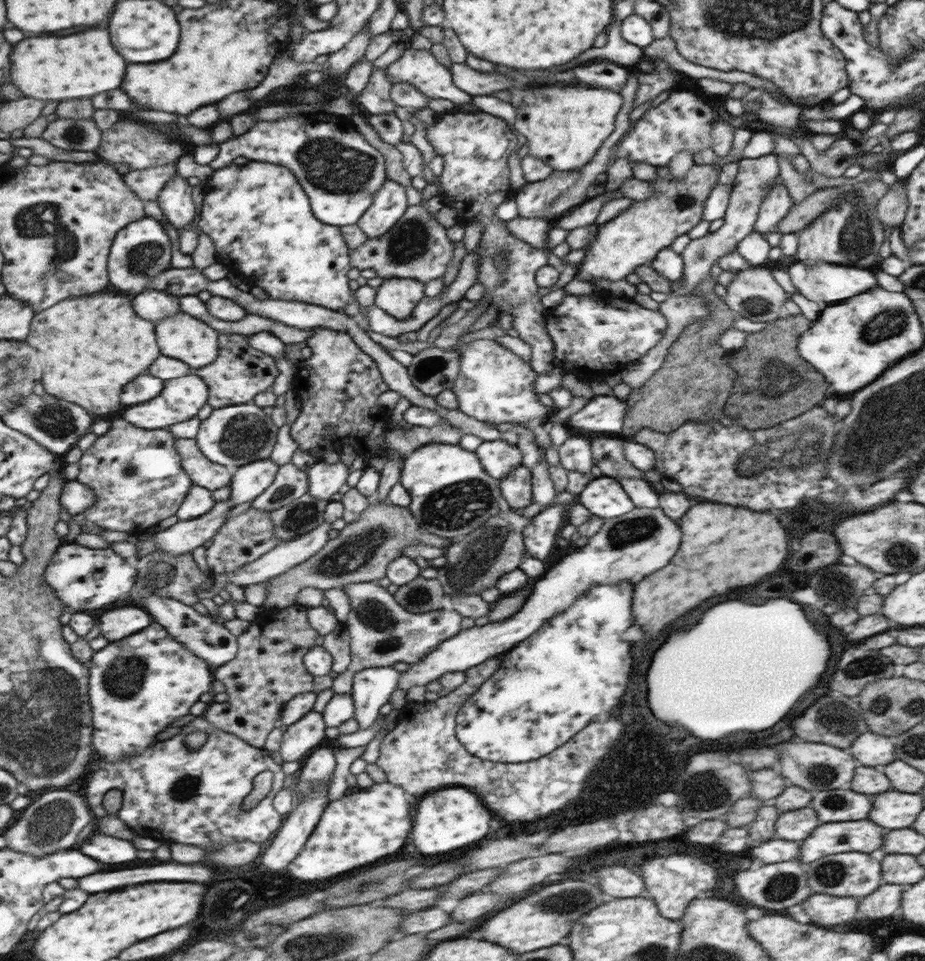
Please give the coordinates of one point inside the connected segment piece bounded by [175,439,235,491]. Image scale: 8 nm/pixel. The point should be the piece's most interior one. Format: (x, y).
(204, 472)

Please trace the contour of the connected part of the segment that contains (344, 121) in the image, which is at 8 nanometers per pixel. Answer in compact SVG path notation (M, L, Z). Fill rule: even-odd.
M325 111L259 122L247 134L223 142L219 157L209 166L216 171L237 157L290 168L310 195L315 216L333 226L357 225L373 204L374 194L389 179L385 155L367 142L352 117Z

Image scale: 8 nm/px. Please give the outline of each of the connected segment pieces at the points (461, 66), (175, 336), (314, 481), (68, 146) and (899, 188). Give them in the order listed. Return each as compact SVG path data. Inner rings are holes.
M451 63L453 84L465 94L473 96L491 96L513 86L513 80L503 74L483 74L469 68L465 63Z
M185 311L160 320L156 324L161 355L182 360L194 370L210 365L217 360L219 354L219 332L203 319L191 316Z
M323 460L317 461L308 470L310 494L319 498L319 500L331 502L331 496L339 493L339 490L347 484L347 478L357 464L349 466L341 461L333 464L328 464Z
M58 117L48 123L47 128L42 133L42 138L48 141L53 147L61 150L71 150L77 152L93 152L101 146L102 130L97 128L95 120L73 120Z
M897 179L876 204L876 215L882 225L898 227L908 207L904 179Z

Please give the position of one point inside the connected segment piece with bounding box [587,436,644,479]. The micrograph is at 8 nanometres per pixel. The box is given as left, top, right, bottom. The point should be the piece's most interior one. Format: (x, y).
(607, 452)

